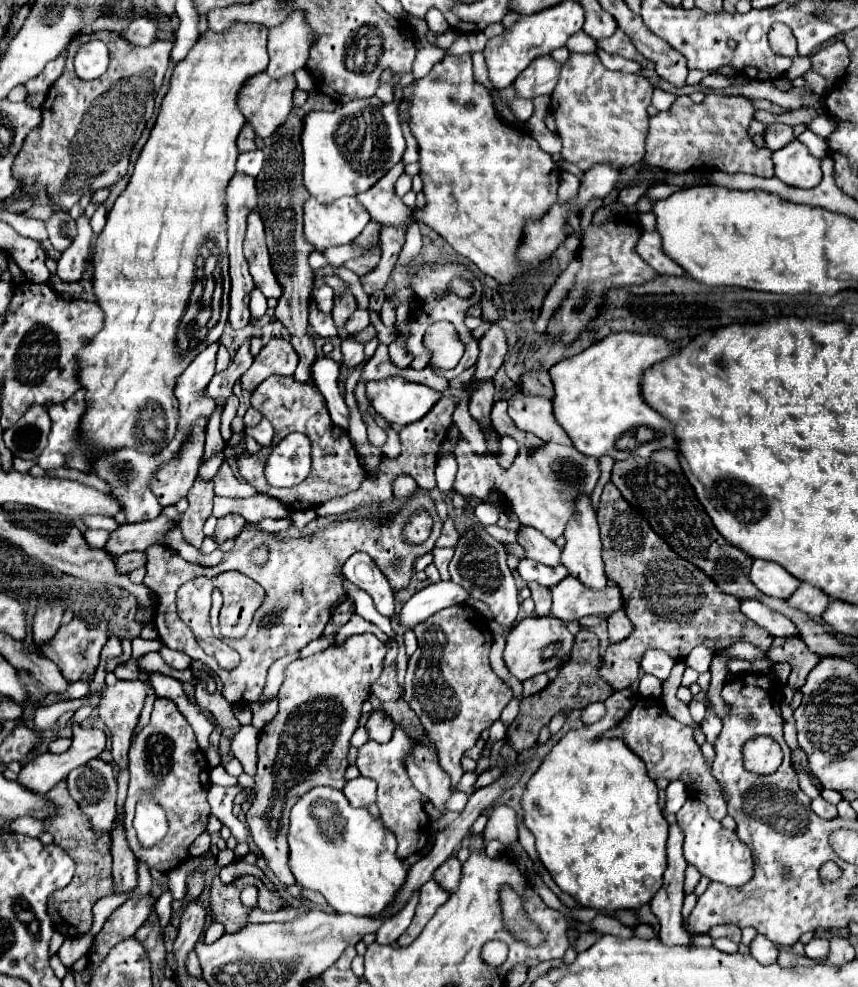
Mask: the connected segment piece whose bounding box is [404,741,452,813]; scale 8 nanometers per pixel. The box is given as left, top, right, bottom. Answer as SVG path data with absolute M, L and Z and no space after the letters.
M416 741L412 747L412 753L406 757L406 771L412 779L414 787L428 797L428 801L442 813L446 813L444 803L450 797L450 777L440 767L436 751L424 743Z

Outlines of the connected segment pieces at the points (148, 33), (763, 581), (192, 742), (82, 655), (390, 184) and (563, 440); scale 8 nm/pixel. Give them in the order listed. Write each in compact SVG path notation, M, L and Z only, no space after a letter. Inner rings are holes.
M140 17L134 19L126 29L122 29L118 33L124 41L128 41L130 45L138 45L138 47L146 47L152 41L156 41L156 21L150 17Z
M754 559L750 569L750 581L762 593L778 599L792 597L792 593L800 585L800 581L794 575L790 575L786 569L782 569L778 563L762 561L762 559Z
M158 697L154 701L150 723L134 737L130 745L128 761L130 761L130 787L128 787L126 817L124 817L128 845L132 853L138 859L142 859L148 867L156 867L158 871L168 873L190 857L188 847L200 833L206 831L206 823L210 815L210 805L206 801L206 793L210 789L210 779L208 779L210 767L208 767L206 755L198 747L192 727L184 719L184 715L176 709L176 705L170 699ZM144 791L152 793L154 801L166 811L166 819L168 819L166 837L150 849L138 843L136 831L132 827L136 801Z
M72 619L66 627L60 627L58 633L54 635L52 641L48 641L46 645L38 645L36 649L50 657L56 665L64 665L64 677L70 679L70 681L80 681L80 679L86 679L86 681L92 681L94 677L94 671L98 667L98 659L100 659L100 651L102 647L106 645L108 641L108 625L106 623L100 623L96 629L88 629L88 623L82 621L82 619ZM76 671L74 679L72 679L72 673Z
M400 161L372 189L356 195L366 205L372 219L376 219L382 225L404 227L412 217L412 209L406 207L402 199L394 193L394 183L402 173L404 173L404 163Z
M514 393L508 401L508 413L522 431L534 433L542 441L572 445L566 431L560 429L560 423L554 417L552 401L548 401L546 397L528 397Z

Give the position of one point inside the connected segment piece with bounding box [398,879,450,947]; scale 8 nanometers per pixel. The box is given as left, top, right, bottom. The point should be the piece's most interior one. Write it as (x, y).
(432, 896)

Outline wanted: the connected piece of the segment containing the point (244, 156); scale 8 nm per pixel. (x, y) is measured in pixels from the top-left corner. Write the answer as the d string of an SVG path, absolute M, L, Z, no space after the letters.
M256 149L252 153L240 153L238 163L236 163L236 171L256 177L260 173L260 169L262 169L262 161L264 161L262 149Z

